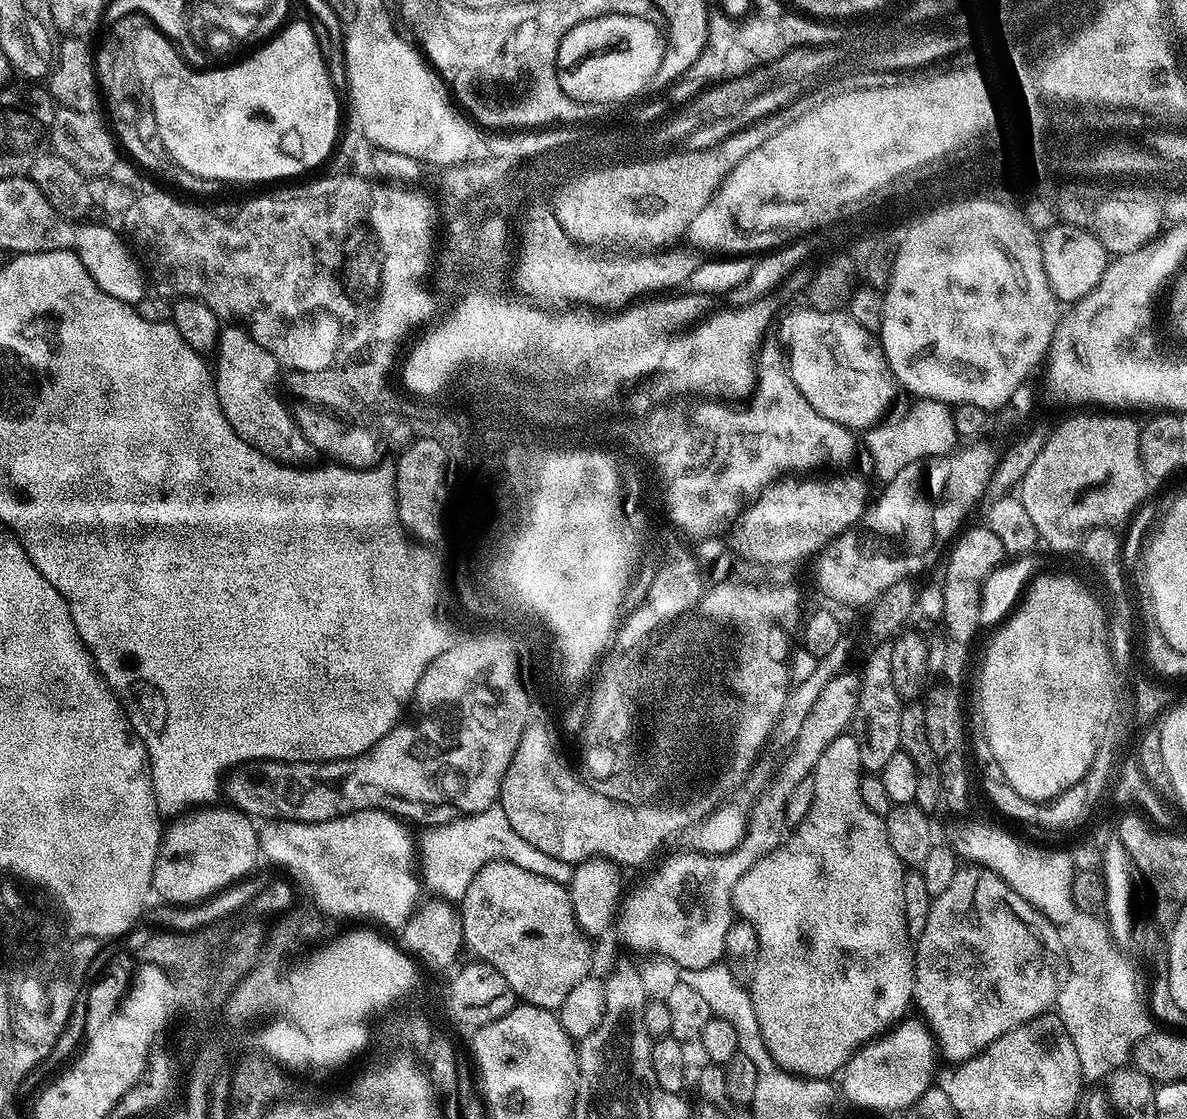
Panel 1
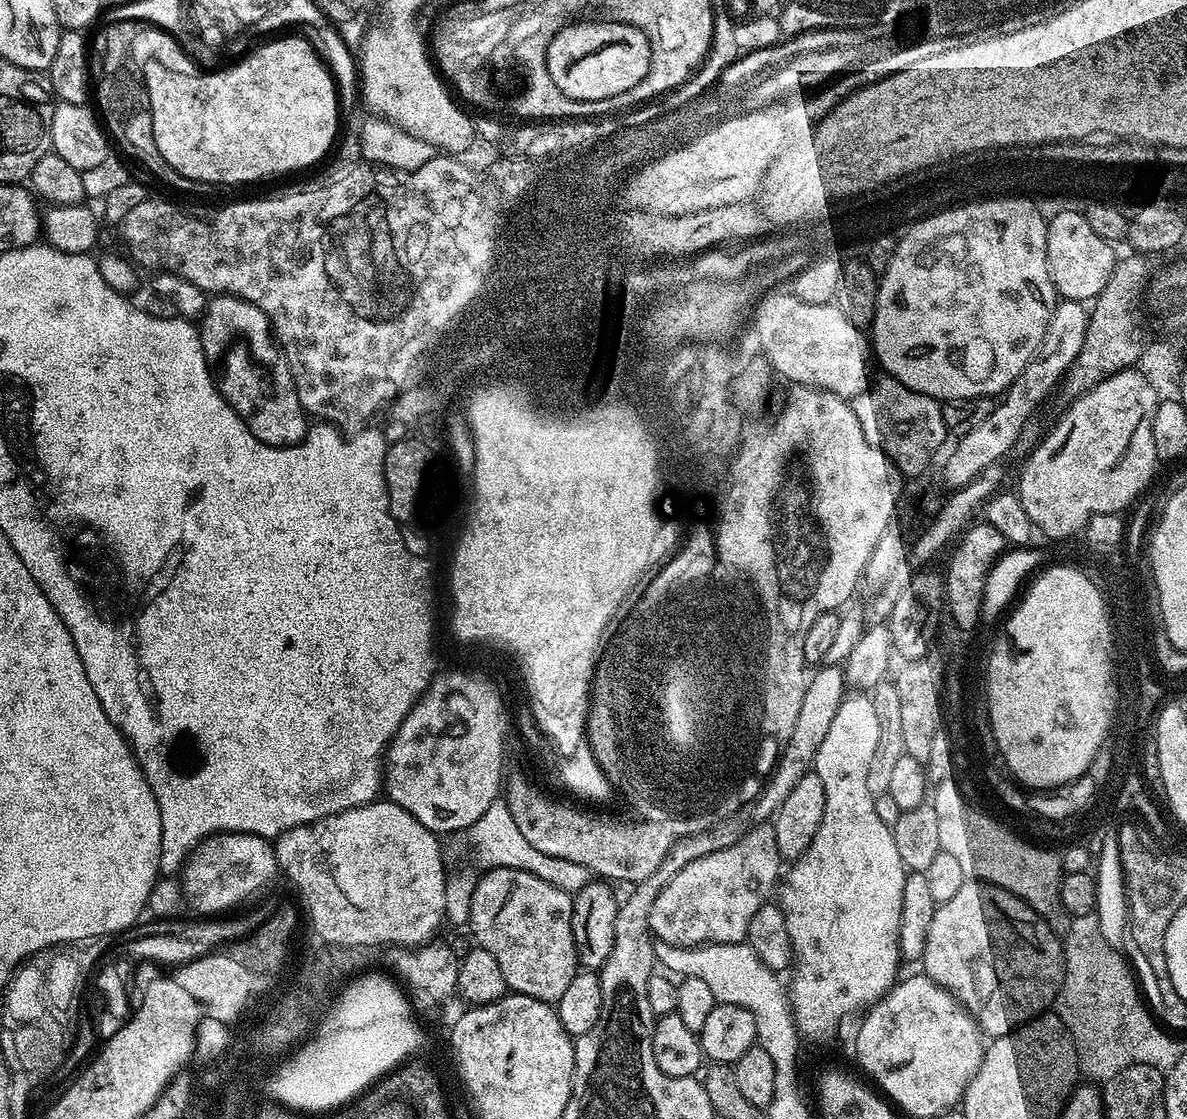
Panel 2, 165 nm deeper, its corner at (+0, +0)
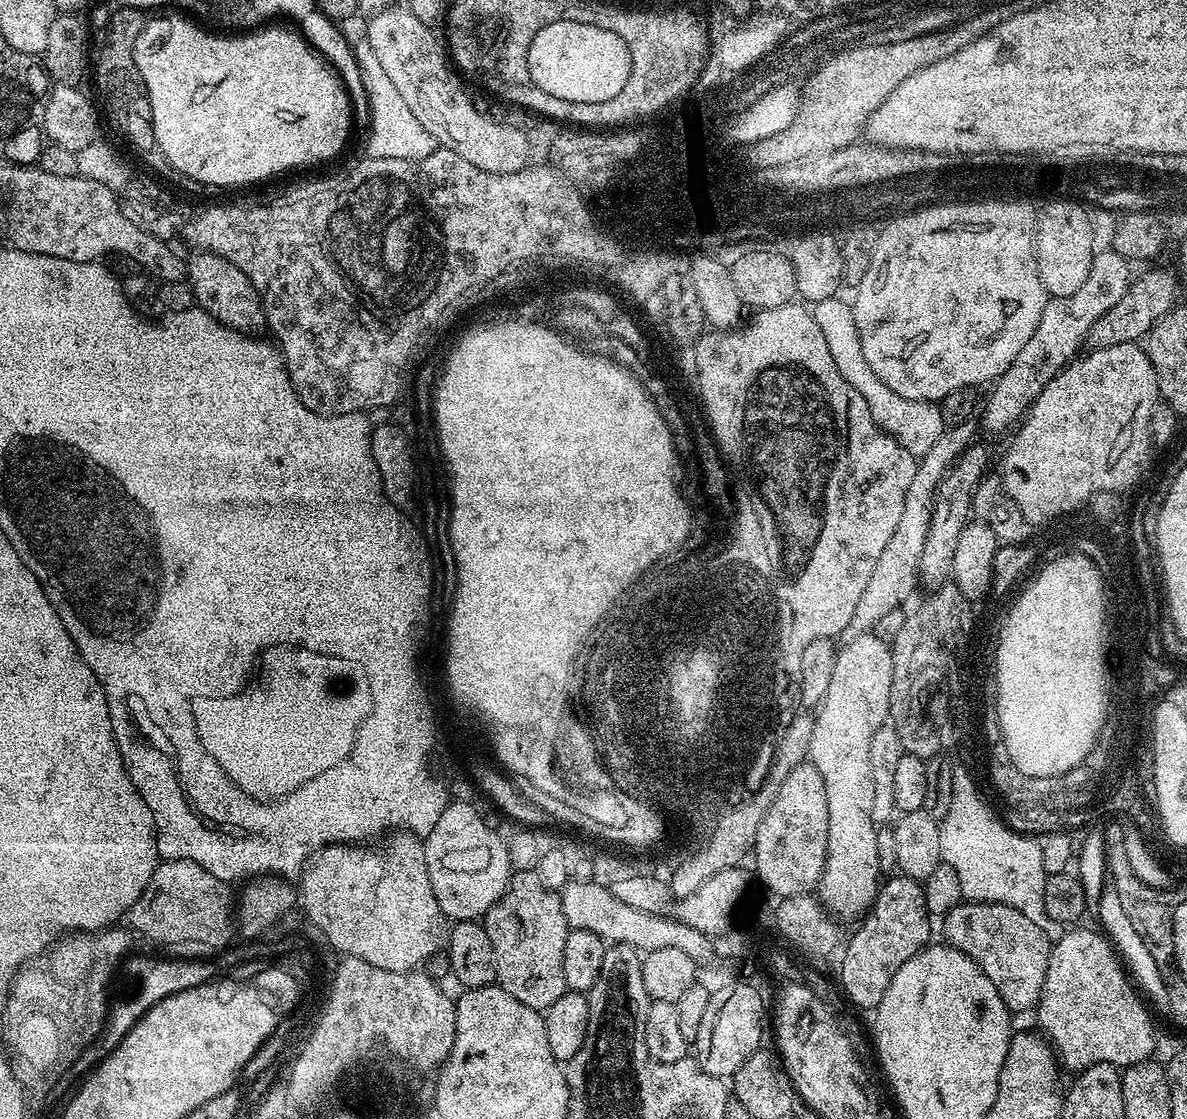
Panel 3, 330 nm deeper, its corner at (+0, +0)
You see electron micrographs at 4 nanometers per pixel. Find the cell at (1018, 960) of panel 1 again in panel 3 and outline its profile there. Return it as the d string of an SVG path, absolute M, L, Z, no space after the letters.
M969 900L954 906L943 917L943 939L980 967L982 974L994 982L994 990L1002 998L1009 1013L1035 1009L1046 978L1050 943L1042 930L1026 915L1005 904Z

